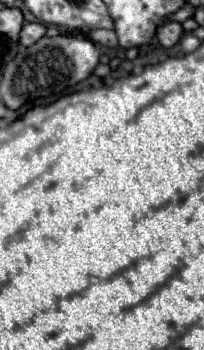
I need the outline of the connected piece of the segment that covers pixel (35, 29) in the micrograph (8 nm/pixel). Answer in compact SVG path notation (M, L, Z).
M30 22L30 24L24 24L22 30L20 30L20 44L22 46L32 46L36 40L40 40L42 36L46 34L46 26L40 24L40 22Z

